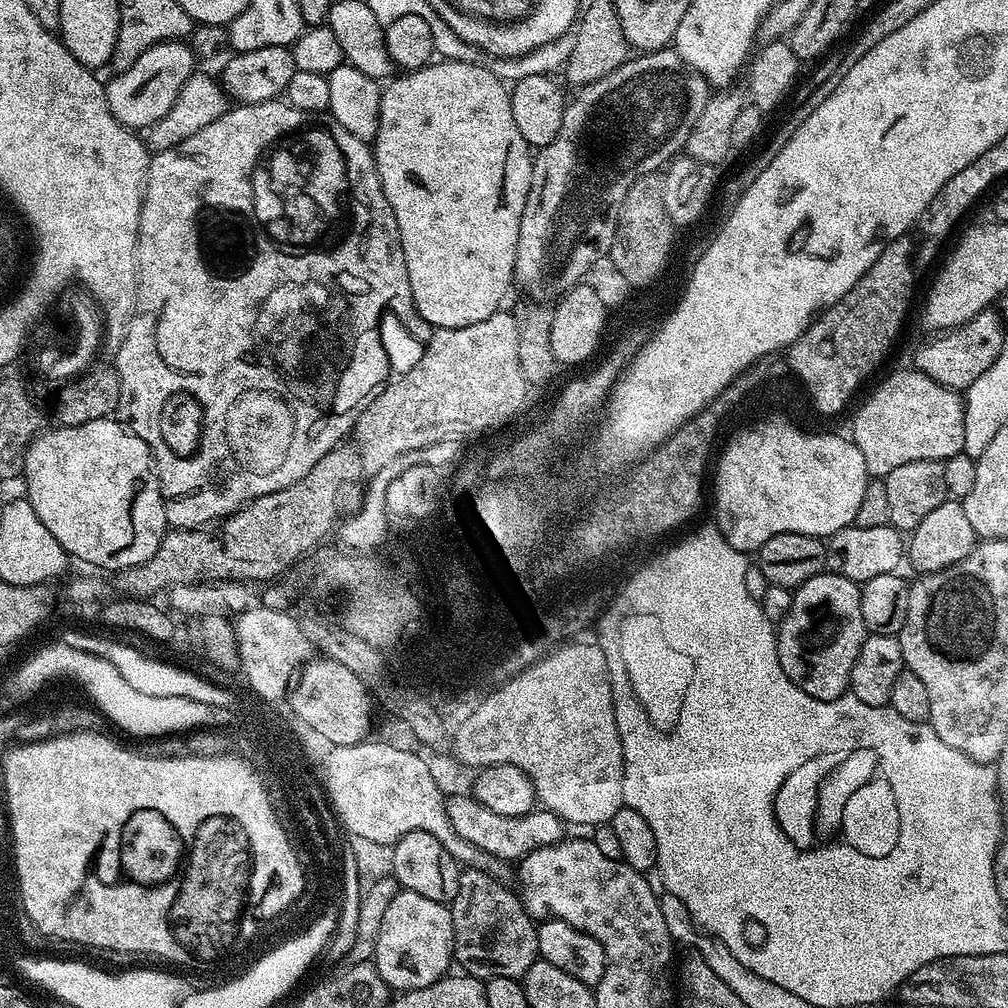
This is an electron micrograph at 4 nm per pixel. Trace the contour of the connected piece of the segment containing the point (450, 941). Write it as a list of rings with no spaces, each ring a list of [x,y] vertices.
[[[403,890],[390,898],[390,907],[378,930],[374,957],[378,974],[382,974],[382,982],[386,982],[388,989],[399,994],[438,982],[449,975],[451,968],[448,967],[454,964],[455,950],[456,935],[449,905]]]

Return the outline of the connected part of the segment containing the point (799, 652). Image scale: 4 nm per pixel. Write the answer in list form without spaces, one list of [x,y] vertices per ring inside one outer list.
[[[831,570],[819,572],[793,591],[790,614],[786,614],[786,618],[779,621],[775,629],[778,658],[790,682],[794,682],[806,694],[819,700],[833,700],[849,691],[854,662],[858,658],[858,650],[862,650],[866,635],[861,606],[860,584]]]

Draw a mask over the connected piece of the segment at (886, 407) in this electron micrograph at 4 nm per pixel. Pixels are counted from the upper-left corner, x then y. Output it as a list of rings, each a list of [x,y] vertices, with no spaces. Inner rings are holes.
[[[892,372],[868,397],[852,420],[850,438],[866,458],[869,477],[883,478],[894,466],[923,460],[946,461],[964,451],[964,396],[924,372]]]

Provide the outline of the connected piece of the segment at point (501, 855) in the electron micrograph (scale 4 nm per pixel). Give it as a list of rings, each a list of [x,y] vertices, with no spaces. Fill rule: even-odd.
[[[472,794],[447,797],[444,809],[446,818],[450,818],[450,826],[454,826],[458,838],[478,846],[478,850],[486,850],[486,854],[490,854],[495,860],[519,862],[534,850],[557,844],[566,836],[565,821],[547,810],[533,810],[521,816],[494,814],[494,810],[486,810],[486,806],[482,806],[482,802],[478,802]]]

